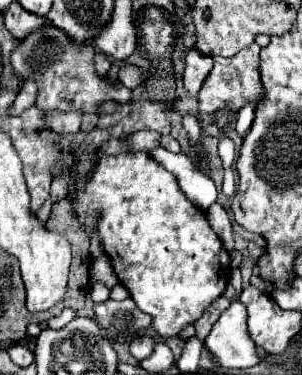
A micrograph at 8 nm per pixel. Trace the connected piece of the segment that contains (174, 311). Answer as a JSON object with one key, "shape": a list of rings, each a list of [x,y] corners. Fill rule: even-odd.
{"shape":[[[146,151],[122,153],[114,157],[104,155],[96,161],[84,191],[76,191],[76,181],[72,179],[68,197],[70,195],[76,205],[76,213],[80,215],[80,223],[86,225],[88,233],[98,233],[120,283],[130,291],[136,305],[152,317],[152,327],[162,337],[174,337],[186,325],[196,323],[208,305],[224,293],[230,279],[228,251],[222,247],[220,237],[212,231],[204,211],[186,199],[176,183],[176,177],[156,163]]]}

